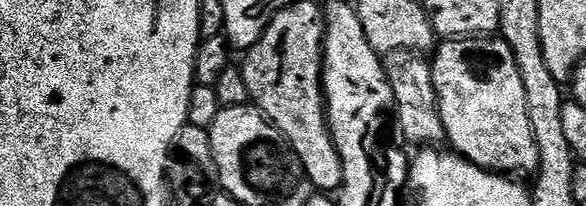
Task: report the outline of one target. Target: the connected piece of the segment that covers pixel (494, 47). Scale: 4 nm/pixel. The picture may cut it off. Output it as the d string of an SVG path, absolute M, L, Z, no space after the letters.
M499 35L445 39L436 46L431 64L439 115L445 128L445 141L453 144L450 146L472 165L506 175L532 174L539 164L539 151L531 131L531 119L527 115L527 91L523 91L523 79L507 42Z

